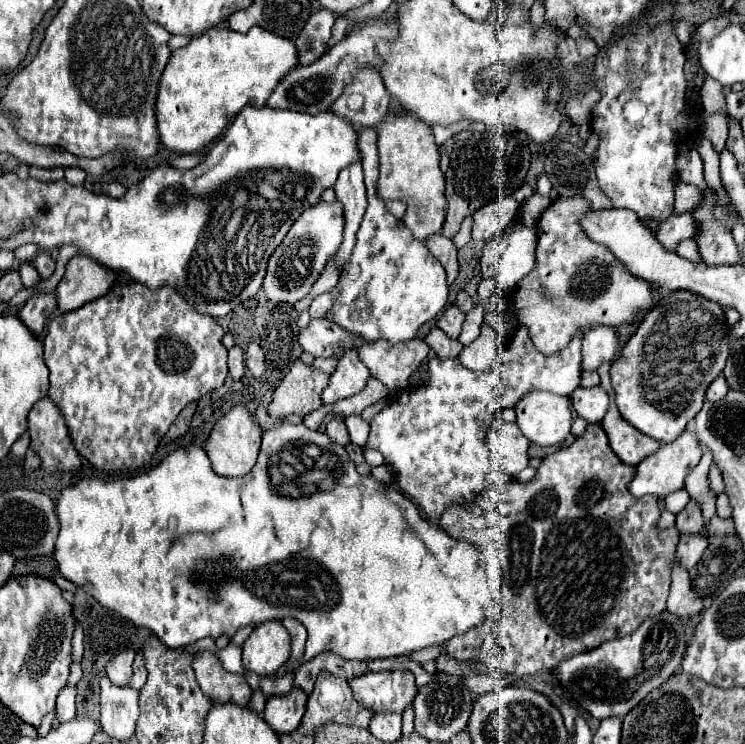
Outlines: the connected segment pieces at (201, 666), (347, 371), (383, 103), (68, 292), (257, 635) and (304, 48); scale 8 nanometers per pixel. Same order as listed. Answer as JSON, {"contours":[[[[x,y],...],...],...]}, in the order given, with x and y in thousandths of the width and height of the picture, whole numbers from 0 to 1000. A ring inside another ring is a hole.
{"contours":[[[[266,875],[258,894],[266,921],[285,942],[333,948],[338,937],[336,921],[325,907],[303,902],[285,875]]],[[[478,469],[464,472],[459,480],[454,480],[454,491],[451,491],[448,501],[443,504],[438,523],[432,526],[432,539],[438,544],[446,544],[456,536],[472,534],[475,528],[481,528],[491,520],[494,507],[497,507],[497,499],[481,483]]],[[[483,93],[483,101],[462,120],[456,133],[451,133],[443,149],[456,157],[467,157],[478,168],[502,171],[513,157],[518,157],[526,130],[510,106],[510,98],[499,93]],[[481,130],[481,136],[475,133]]],[[[99,343],[89,353],[89,367],[75,386],[78,415],[99,418],[99,413],[110,413],[118,402],[140,397],[140,391],[150,386],[153,375],[156,364],[134,356],[118,343]]],[[[376,835],[349,837],[325,867],[325,894],[344,907],[370,905],[389,883],[389,856]]],[[[427,12],[419,15],[411,34],[397,50],[397,63],[403,74],[403,87],[416,87],[432,71],[438,69],[438,58],[446,47],[446,34],[448,34],[448,17],[440,12]]]]}

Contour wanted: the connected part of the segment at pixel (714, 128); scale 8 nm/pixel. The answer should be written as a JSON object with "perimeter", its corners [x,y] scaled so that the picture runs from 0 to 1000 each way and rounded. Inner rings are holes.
{"perimeter":[[[961,152],[945,163],[942,181],[956,192],[956,198],[961,200],[964,208],[972,203],[972,195],[974,195],[974,176],[977,176],[974,171],[977,171],[977,163],[974,163],[972,152]]]}

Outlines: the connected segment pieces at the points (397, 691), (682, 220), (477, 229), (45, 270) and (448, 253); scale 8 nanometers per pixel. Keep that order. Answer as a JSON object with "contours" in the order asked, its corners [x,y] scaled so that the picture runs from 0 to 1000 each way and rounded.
{"contours":[[[[550,902],[489,905],[483,910],[475,910],[470,915],[470,923],[475,929],[475,940],[502,958],[540,958],[548,948],[553,948],[561,931],[558,913]]],[[[929,286],[902,289],[899,294],[886,300],[886,308],[881,310],[881,319],[897,337],[907,337],[907,329],[913,321],[929,321],[934,316],[934,302]]],[[[671,265],[666,270],[658,270],[644,284],[636,286],[636,305],[634,305],[634,321],[660,321],[666,319],[677,305],[682,305],[693,289],[693,281],[698,273],[690,265]]],[[[54,337],[54,340],[48,343],[46,353],[48,353],[48,364],[54,367],[56,375],[64,375],[64,372],[72,367],[72,356],[75,356],[75,351],[67,345],[64,337]]],[[[585,313],[580,319],[572,321],[572,332],[580,337],[580,343],[596,356],[599,370],[601,370],[601,380],[607,380],[615,370],[615,351],[612,351],[612,332],[607,327],[607,321]]]]}

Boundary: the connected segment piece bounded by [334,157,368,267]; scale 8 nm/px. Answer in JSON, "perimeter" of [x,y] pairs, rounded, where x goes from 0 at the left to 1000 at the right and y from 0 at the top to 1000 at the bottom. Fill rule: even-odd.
{"perimeter":[[[481,211],[481,216],[470,219],[467,224],[462,224],[456,230],[448,257],[451,257],[454,270],[459,270],[459,276],[462,276],[462,292],[464,292],[462,324],[451,343],[451,356],[459,359],[462,348],[467,348],[467,343],[478,327],[478,310],[483,305],[483,294],[489,292],[489,284],[494,276],[489,235],[486,235],[486,211]]]}

